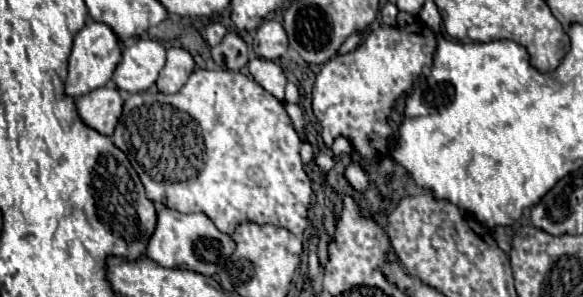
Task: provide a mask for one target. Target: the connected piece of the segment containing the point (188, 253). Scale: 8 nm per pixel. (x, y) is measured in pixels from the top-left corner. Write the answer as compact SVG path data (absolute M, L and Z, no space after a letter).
M163 208L157 214L157 228L149 240L147 256L163 268L183 268L205 276L215 276L235 250L235 242L229 234L223 234L205 214L181 214L171 208Z

